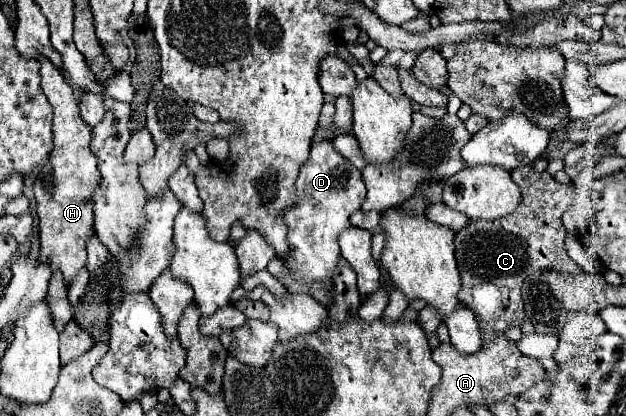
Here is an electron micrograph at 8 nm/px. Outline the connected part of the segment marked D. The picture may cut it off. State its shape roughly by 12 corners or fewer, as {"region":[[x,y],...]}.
{"region":[[311,146],[285,212],[289,292],[333,278],[339,232],[361,208],[361,170]]}

